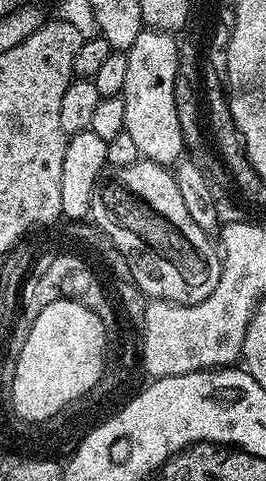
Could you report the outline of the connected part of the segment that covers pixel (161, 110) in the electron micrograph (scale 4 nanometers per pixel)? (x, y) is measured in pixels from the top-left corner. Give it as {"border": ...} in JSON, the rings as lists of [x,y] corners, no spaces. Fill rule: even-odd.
{"border":[[[141,30],[126,50],[128,55],[123,90],[126,106],[124,131],[134,138],[141,157],[156,164],[172,166],[185,155],[182,126],[175,106],[175,78],[178,74],[178,47],[171,32]]]}

